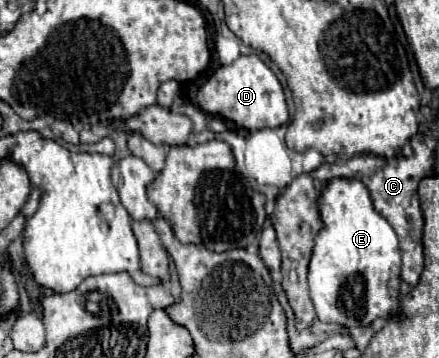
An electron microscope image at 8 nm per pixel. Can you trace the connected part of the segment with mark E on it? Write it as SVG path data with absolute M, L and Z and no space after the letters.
M331 179L319 201L319 215L323 229L315 237L315 247L309 263L309 293L315 305L319 321L339 323L347 329L359 325L371 325L377 317L391 317L399 309L399 273L401 273L401 251L397 235L391 225L373 209L367 187L359 179Z

